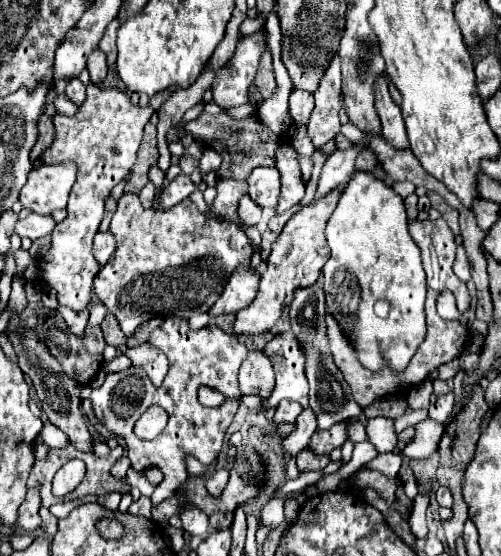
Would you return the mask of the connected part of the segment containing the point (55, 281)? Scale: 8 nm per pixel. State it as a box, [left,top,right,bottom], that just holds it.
[38,84,154,312]

